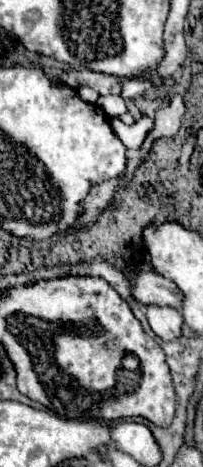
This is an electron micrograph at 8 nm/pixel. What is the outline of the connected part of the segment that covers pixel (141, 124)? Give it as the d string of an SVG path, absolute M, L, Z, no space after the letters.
M141 115L141 119L137 119L132 125L124 124L119 118L111 119L111 127L115 135L131 151L137 151L139 149L139 145L143 143L147 131L151 131L153 125L153 119L147 117L147 115Z

